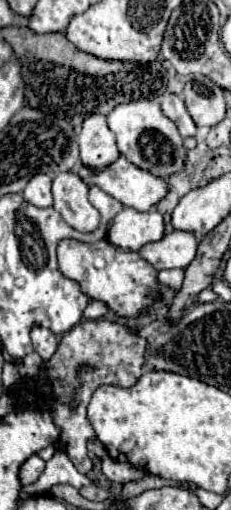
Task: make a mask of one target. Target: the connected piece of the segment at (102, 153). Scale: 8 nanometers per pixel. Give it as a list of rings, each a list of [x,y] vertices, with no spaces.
[[[94,113],[84,119],[82,131],[78,135],[80,159],[84,165],[94,169],[104,169],[118,159],[118,149],[114,143],[114,133],[106,125],[106,117]]]

